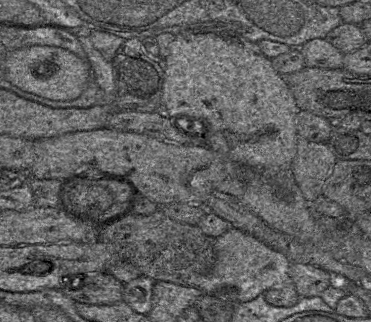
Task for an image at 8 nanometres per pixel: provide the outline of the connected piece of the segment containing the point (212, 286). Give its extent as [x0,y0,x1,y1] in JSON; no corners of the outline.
[197,228,292,304]

